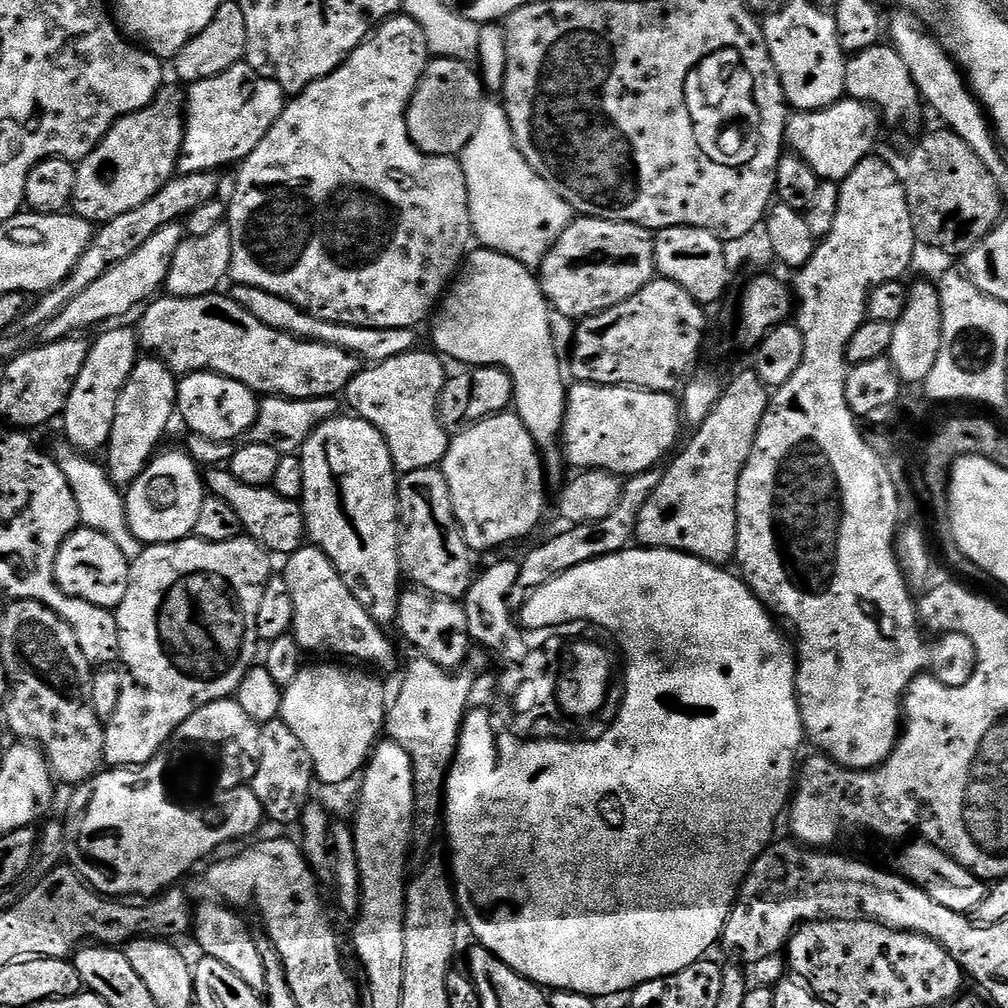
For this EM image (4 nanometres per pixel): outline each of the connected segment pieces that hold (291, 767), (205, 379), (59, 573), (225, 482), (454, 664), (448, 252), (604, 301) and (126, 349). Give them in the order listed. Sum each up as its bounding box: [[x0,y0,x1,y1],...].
[[250,718,314,825],[176,372,258,442],[54,526,130,610],[206,466,308,558],[395,586,470,670],[226,14,474,328],[538,215,657,322],[62,326,138,454]]

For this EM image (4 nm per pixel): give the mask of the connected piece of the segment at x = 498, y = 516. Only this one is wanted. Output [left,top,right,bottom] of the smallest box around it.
[442,411,546,553]

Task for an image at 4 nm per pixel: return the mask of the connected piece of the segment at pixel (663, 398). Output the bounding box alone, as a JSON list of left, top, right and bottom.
[562,382,682,478]

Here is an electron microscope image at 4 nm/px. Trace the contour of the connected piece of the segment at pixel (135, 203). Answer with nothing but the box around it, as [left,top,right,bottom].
[70,82,186,226]

